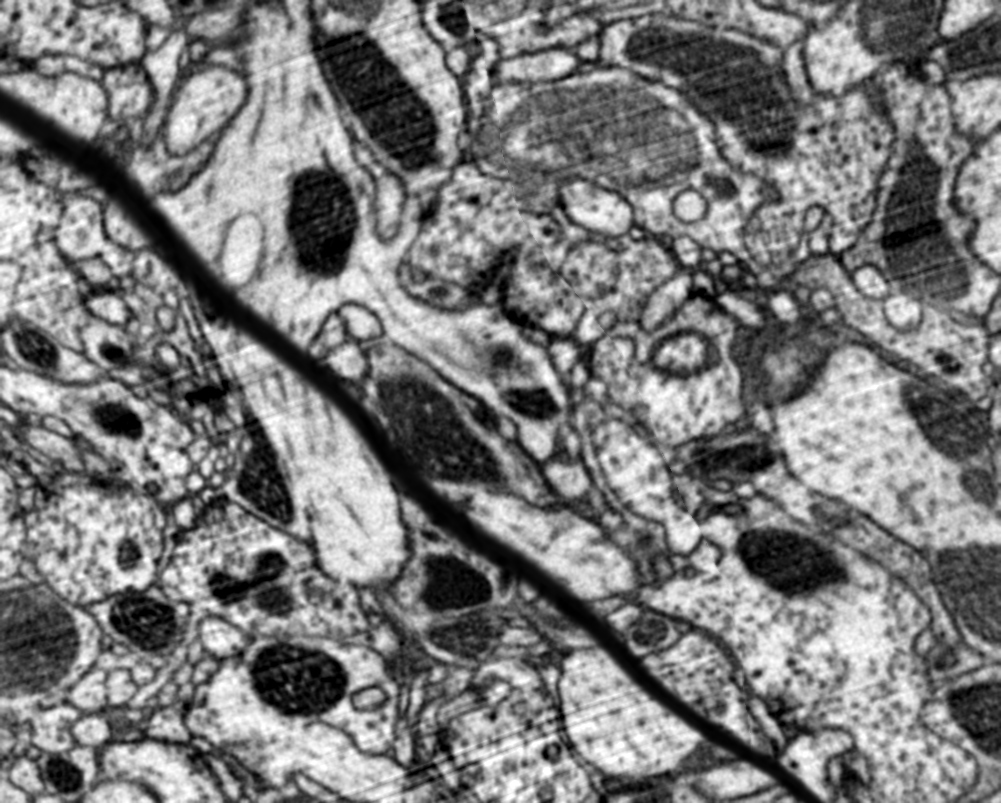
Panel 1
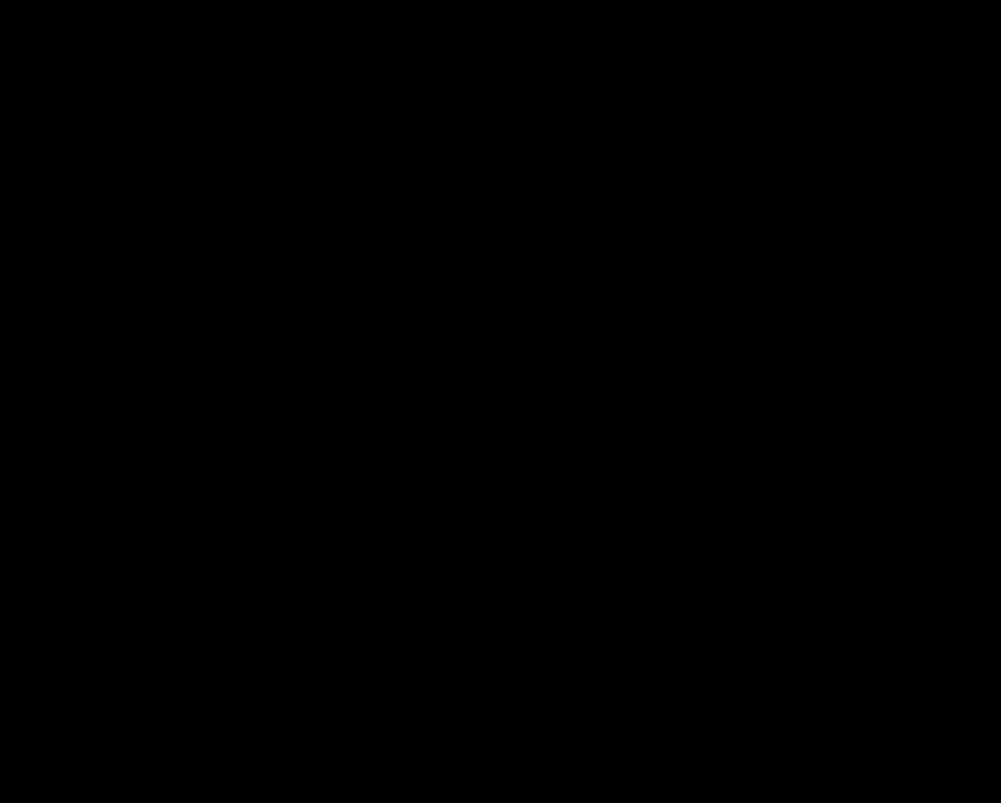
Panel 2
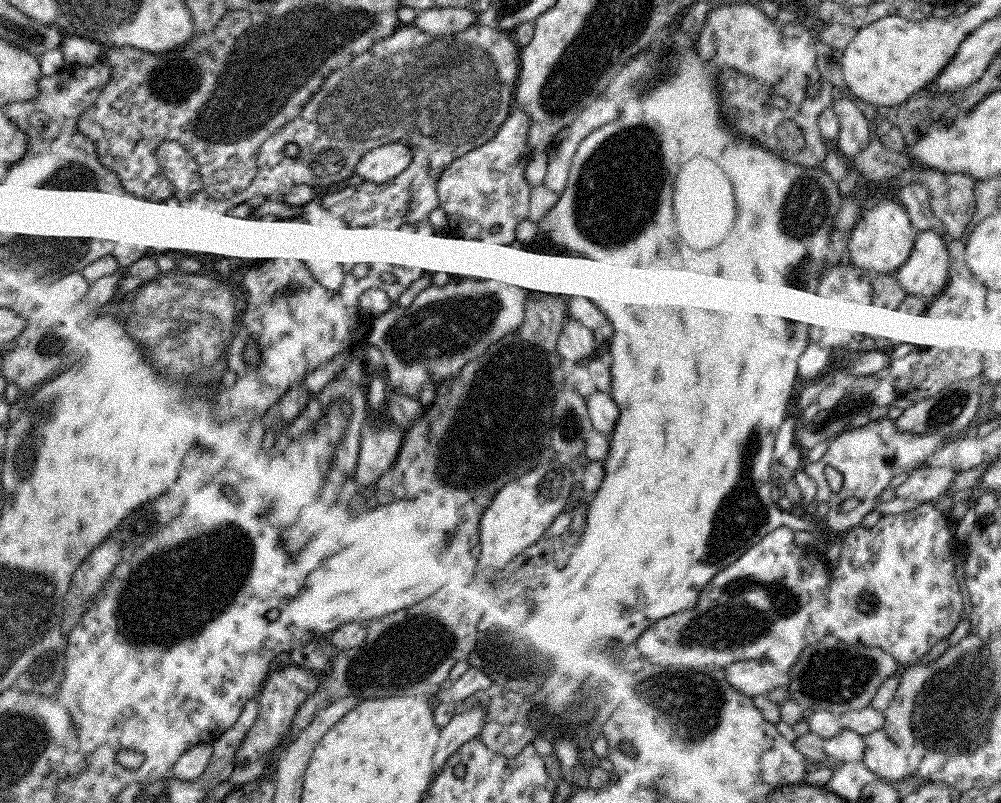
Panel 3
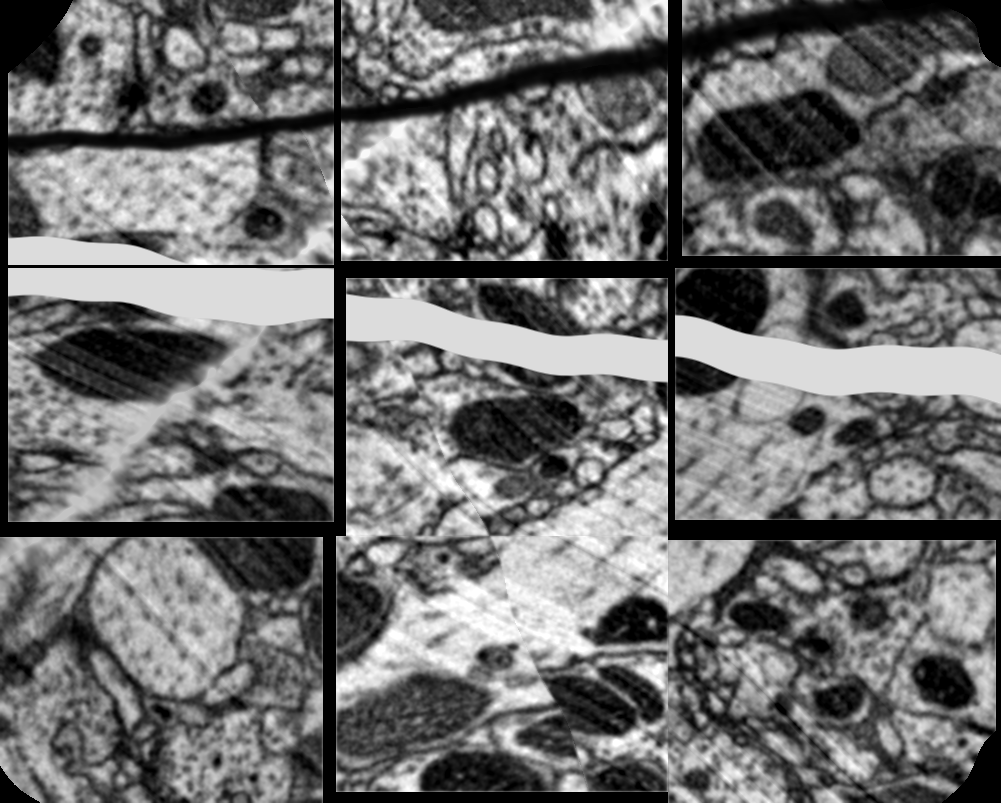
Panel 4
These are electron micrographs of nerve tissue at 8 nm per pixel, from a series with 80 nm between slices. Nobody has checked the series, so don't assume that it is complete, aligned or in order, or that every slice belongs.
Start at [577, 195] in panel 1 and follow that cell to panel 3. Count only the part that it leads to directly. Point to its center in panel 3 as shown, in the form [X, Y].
[380, 165]

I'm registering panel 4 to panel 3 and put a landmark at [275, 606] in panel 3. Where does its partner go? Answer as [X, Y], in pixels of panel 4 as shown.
[227, 398]

